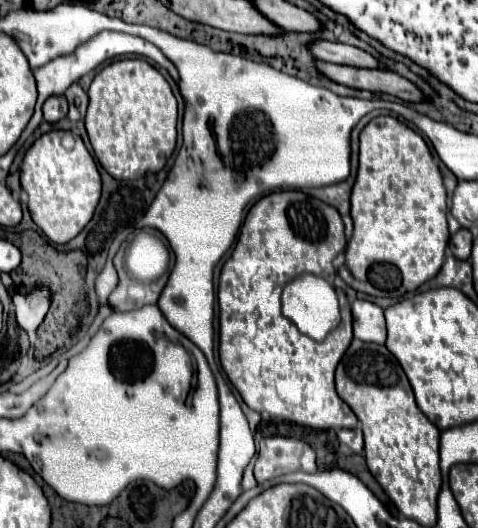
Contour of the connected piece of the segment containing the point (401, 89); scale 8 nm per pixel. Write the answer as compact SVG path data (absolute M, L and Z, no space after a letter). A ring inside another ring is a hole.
M316 60L316 70L326 76L332 82L338 82L348 88L358 88L358 90L370 90L370 92L384 92L398 96L406 102L418 102L422 100L420 90L410 84L408 80L400 78L394 72L388 70L366 70L358 66L334 66L330 62L320 62Z

